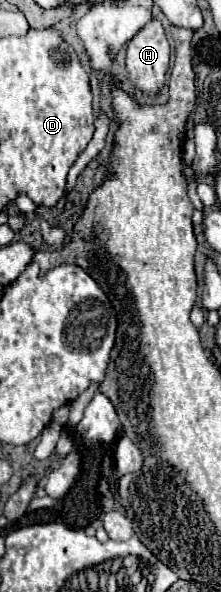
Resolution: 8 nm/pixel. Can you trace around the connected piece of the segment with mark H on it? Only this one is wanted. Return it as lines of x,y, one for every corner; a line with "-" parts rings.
150,18
150,22
134,34
134,38
128,42
126,52
126,72
130,82
140,88
148,96
158,96
158,92
164,88
166,72
170,66
170,44
166,38
166,30
158,18

